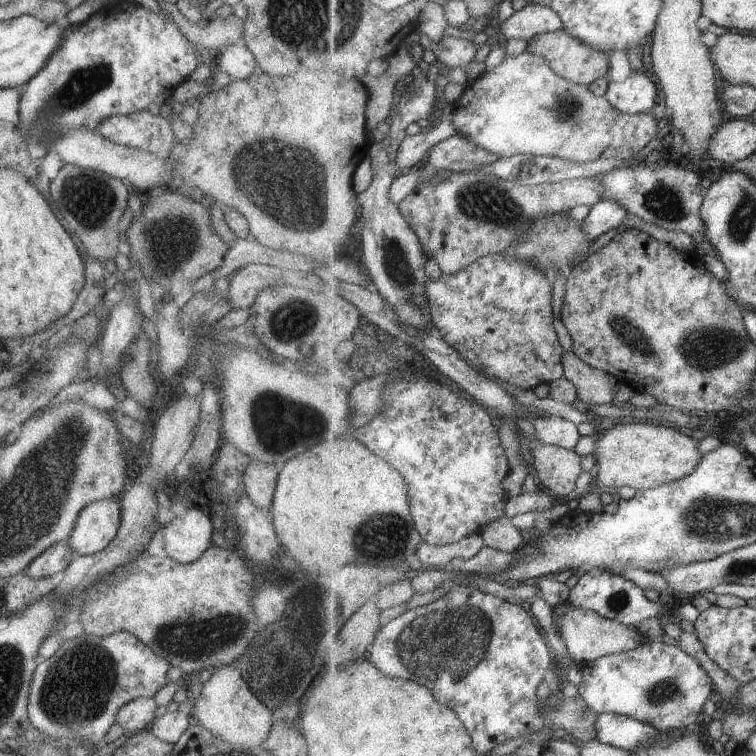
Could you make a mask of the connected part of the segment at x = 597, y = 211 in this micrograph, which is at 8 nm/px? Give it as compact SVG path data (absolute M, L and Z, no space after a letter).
M604 199L592 207L590 213L582 222L582 226L593 242L601 234L605 234L613 228L618 228L628 218L629 214L627 208L619 202Z

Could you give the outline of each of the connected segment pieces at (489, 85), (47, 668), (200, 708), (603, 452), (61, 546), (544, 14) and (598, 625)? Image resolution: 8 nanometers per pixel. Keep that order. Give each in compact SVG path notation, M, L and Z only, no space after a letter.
M525 50L518 56L506 56L493 70L474 82L467 83L463 94L453 103L453 123L457 133L483 151L511 157L542 155L570 162L589 162L599 158L626 159L641 152L658 136L657 120L649 113L623 113L615 109L605 96L596 96L589 85L579 85L558 76L550 61Z
M124 631L105 637L78 635L65 640L53 652L53 656L37 660L32 673L26 714L32 728L49 739L76 738L83 743L102 742L104 735L115 721L118 709L137 698L153 697L167 684L167 660L154 654L143 642Z
M221 665L211 671L211 677L201 686L201 692L196 700L193 700L192 718L202 725L214 738L227 743L237 744L245 748L259 746L266 740L272 725L271 714L267 707L258 702L258 699L249 691L236 666Z
M604 424L595 435L596 462L599 465L597 484L606 489L632 487L650 490L692 474L704 456L697 442L687 434L667 425Z
M60 541L43 550L24 570L33 579L46 578L62 572L75 558L69 542Z
M528 3L502 23L493 24L507 40L525 39L528 42L544 33L565 28L561 16L550 7Z
M573 604L563 605L567 609L556 622L560 627L562 639L568 648L568 653L573 663L583 666L594 662L606 655L614 653L625 653L639 647L641 643L652 640L651 638L637 632L635 627L627 627L598 614L596 611L575 607Z

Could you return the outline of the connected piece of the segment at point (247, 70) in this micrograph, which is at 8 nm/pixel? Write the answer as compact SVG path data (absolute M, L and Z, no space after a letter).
M242 44L227 46L221 52L217 65L232 81L248 78L258 71L252 53Z

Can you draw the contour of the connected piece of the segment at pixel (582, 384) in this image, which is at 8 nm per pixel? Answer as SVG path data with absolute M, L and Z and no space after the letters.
M573 350L566 352L564 358L566 377L576 385L578 399L587 406L610 404L615 405L615 394L620 382L607 372L592 368L586 364Z

